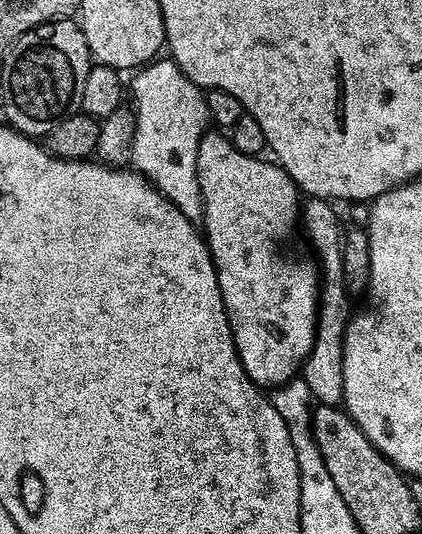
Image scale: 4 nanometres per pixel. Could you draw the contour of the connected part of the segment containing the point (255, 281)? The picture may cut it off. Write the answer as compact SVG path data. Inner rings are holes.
M217 130L206 131L205 137L199 142L199 150L197 151L197 182L201 191L201 215L203 217L203 235L205 238L205 246L208 248L213 265L217 271L217 281L219 282L219 290L221 297L225 303L225 309L229 315L229 325L233 331L233 341L237 347L237 357L241 360L241 365L245 373L249 375L250 380L262 390L274 390L282 384L287 383L296 377L298 373L305 367L305 360L311 354L313 343L317 337L317 313L319 311L319 274L309 264L304 264L301 260L292 260L289 256L281 253L281 243L288 238L293 232L293 227L299 224L299 200L297 204L297 196L299 197L299 189L293 183L292 178L281 169L280 164L272 159L263 159L257 154L248 154L244 156L231 141L228 135L222 134Z

